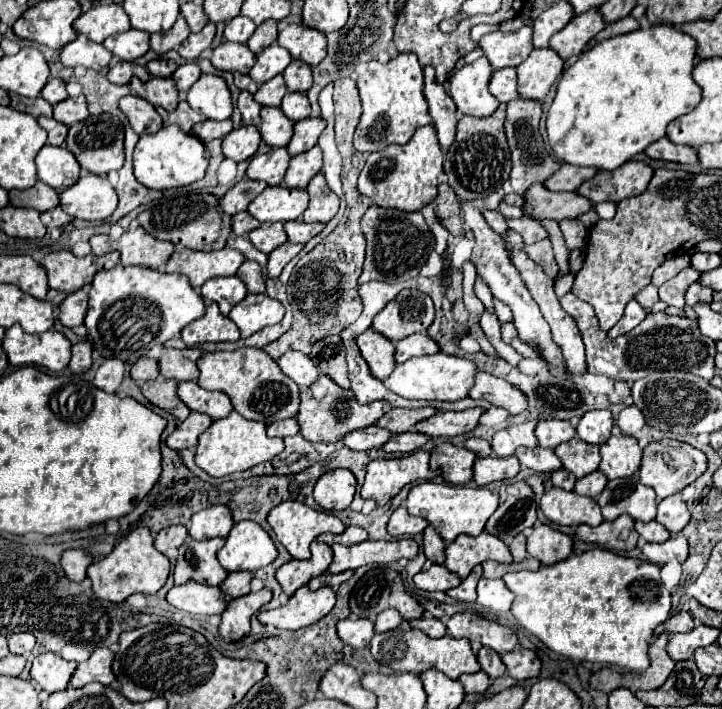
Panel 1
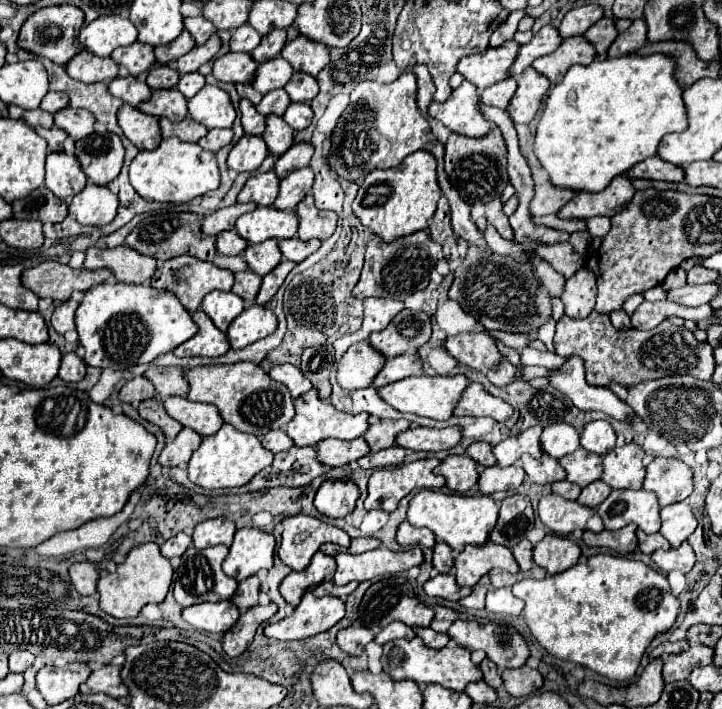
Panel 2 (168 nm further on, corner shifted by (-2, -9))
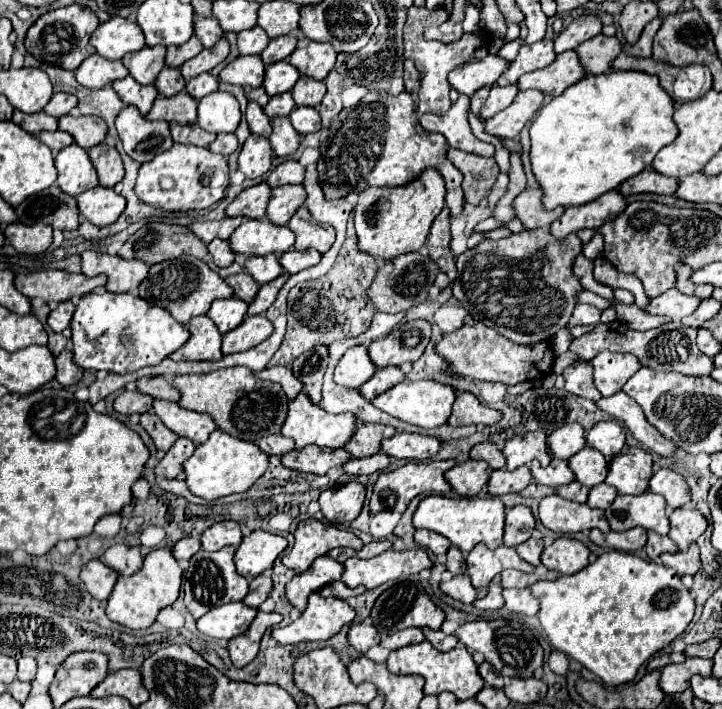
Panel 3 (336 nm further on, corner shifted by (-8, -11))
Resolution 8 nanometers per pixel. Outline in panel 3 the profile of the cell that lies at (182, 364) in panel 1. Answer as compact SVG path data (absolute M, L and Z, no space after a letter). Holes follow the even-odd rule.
M142 377L136 381L136 389L140 393L146 393L154 399L166 399L166 401L180 401L180 393L164 379L164 377Z

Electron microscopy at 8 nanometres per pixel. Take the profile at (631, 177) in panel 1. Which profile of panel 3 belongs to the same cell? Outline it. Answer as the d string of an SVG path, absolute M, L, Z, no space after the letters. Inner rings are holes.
M618 191L604 193L600 199L584 203L584 207L568 207L562 217L558 217L550 225L550 233L556 239L564 239L566 235L576 233L580 229L598 229L602 223L612 221L616 215L620 215L624 207L626 201Z

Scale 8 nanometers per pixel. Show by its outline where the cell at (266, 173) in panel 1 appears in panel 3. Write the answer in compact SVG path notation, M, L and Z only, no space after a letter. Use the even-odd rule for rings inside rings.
M266 183L248 187L236 195L236 199L228 205L228 217L246 217L246 219L260 219L266 215L266 205L270 199L270 187Z

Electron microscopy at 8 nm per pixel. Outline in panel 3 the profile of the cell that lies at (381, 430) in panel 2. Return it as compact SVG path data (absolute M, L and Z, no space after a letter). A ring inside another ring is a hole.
M360 425L344 449L352 457L370 457L380 451L380 443L386 437L392 437L394 429L386 425Z

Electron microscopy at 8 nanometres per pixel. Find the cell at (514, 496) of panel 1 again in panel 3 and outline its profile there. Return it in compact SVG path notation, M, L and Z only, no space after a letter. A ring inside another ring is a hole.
M516 505L516 507L508 509L504 545L508 545L508 547L520 545L532 535L532 531L534 531L534 517L528 507Z

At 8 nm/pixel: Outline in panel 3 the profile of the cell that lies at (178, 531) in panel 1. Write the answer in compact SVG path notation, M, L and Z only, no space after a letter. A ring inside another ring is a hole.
M184 537L172 547L176 559L190 559L198 551L200 551L200 541L196 537Z

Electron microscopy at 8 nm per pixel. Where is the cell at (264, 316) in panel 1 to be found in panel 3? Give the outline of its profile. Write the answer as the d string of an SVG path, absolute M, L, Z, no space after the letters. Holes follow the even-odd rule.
M266 315L246 317L236 329L228 331L222 337L222 355L232 355L244 349L252 349L264 339L268 339L270 333L272 333L272 323L266 319Z

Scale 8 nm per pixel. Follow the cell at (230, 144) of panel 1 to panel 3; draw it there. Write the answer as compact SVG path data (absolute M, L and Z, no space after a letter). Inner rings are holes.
M250 135L238 155L238 169L246 177L256 179L256 177L262 177L270 169L270 163L272 163L272 147L268 139Z

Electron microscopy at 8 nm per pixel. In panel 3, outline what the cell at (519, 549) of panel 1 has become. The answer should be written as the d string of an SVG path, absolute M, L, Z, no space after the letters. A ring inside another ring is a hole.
M530 537L528 541L520 543L520 545L516 547L516 551L518 551L518 555L520 555L524 561L528 561L528 563L532 563L532 565L538 567L538 565L540 565L540 555L542 555L542 551L544 551L544 541Z

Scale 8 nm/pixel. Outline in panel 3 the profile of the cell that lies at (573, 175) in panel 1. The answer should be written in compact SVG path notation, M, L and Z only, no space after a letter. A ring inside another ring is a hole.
M526 189L514 201L514 213L522 221L524 229L548 229L548 225L564 213L564 207L556 207L554 211L544 211L540 189Z

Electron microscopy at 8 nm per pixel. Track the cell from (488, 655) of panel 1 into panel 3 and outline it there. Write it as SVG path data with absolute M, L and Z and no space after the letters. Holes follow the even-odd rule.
M480 663L478 665L478 673L482 675L482 679L486 681L486 685L490 685L490 687L496 687L496 689L502 689L504 687L504 679L502 679L502 675L498 673L498 671L494 671L494 667L490 665L490 663Z

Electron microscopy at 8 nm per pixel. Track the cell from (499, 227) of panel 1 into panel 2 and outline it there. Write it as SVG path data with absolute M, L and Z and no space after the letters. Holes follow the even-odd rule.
M551 318L548 323L542 325L538 330L538 338L545 344L548 351L555 353L553 338L556 330L556 322Z

